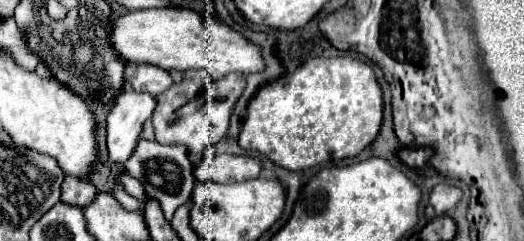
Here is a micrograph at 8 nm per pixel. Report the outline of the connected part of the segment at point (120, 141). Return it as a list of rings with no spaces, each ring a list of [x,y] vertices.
[[[127,89],[115,99],[115,105],[107,115],[107,149],[109,149],[111,161],[123,165],[129,159],[129,155],[133,155],[143,123],[151,117],[153,109],[155,109],[155,99],[149,93],[137,93],[133,89]]]

